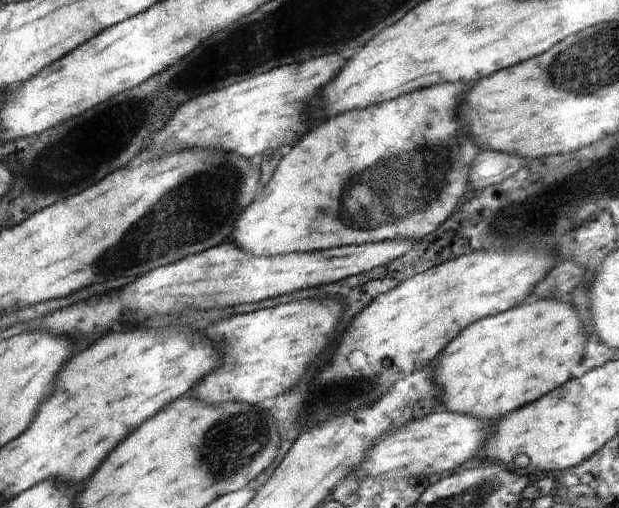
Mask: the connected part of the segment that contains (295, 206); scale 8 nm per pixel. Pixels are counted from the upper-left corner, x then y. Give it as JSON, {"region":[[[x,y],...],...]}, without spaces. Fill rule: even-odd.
{"region":[[[454,82],[441,83],[408,95],[400,96],[395,100],[388,100],[380,105],[368,106],[364,109],[351,109],[341,113],[332,119],[327,119],[311,128],[305,133],[297,144],[293,144],[289,154],[283,156],[275,168],[269,182],[263,188],[263,192],[253,199],[247,210],[241,212],[237,222],[233,225],[231,238],[233,244],[255,256],[286,255],[287,253],[304,253],[322,251],[335,247],[362,245],[392,240],[415,239],[429,234],[439,228],[439,224],[453,214],[455,206],[459,204],[459,198],[465,198],[468,191],[469,171],[480,147],[474,142],[474,138],[468,132],[468,126],[462,120],[462,104],[464,94],[472,87],[472,84]]]}

